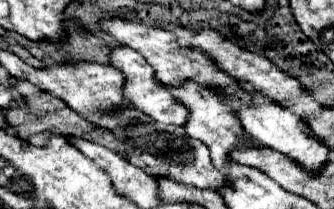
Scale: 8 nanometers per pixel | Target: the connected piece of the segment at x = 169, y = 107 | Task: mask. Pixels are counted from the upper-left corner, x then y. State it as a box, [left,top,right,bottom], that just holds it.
[111,46,189,126]

